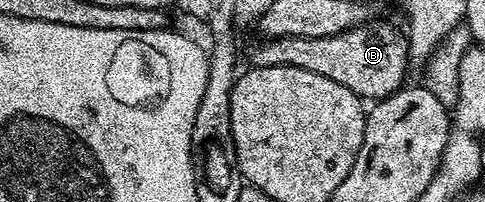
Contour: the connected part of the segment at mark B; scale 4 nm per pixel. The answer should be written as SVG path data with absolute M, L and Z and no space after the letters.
M369 20L346 33L330 35L329 37L273 37L261 40L261 45L248 57L247 64L252 67L302 67L302 71L314 71L318 75L326 75L334 79L334 83L348 85L361 99L379 99L396 93L405 84L404 76L408 73L410 60L408 56L408 38L403 32L399 33L388 21Z

